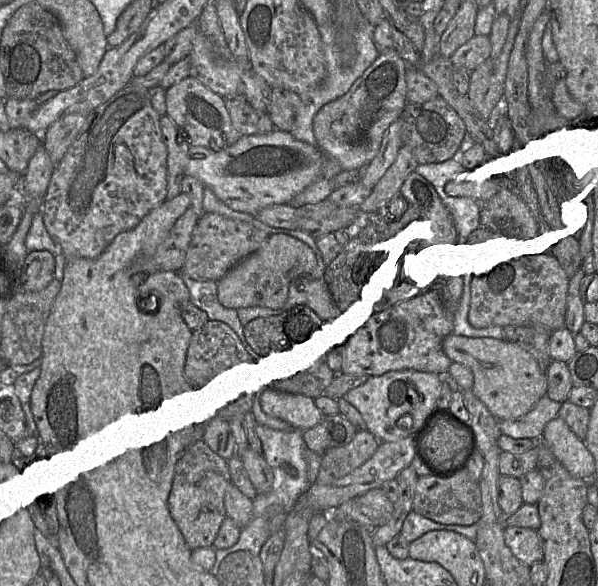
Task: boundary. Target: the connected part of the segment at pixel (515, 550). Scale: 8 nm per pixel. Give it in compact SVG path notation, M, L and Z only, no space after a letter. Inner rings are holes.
M505 526L504 541L513 555L527 566L543 559L544 545L536 530Z

